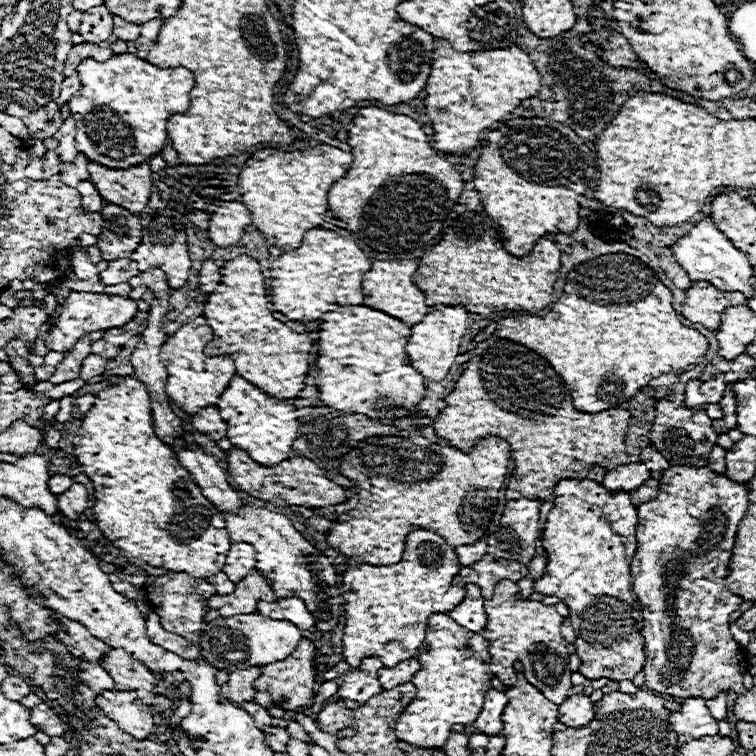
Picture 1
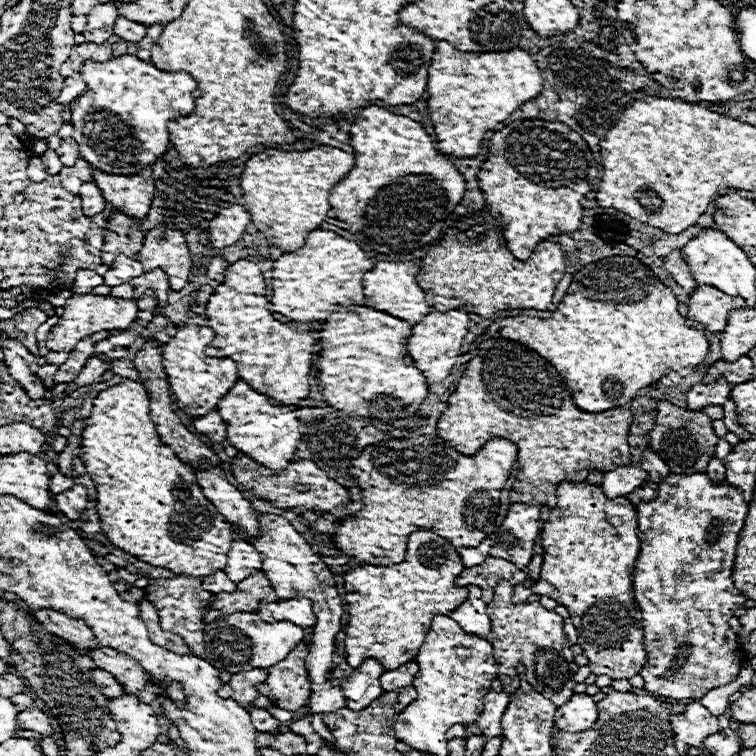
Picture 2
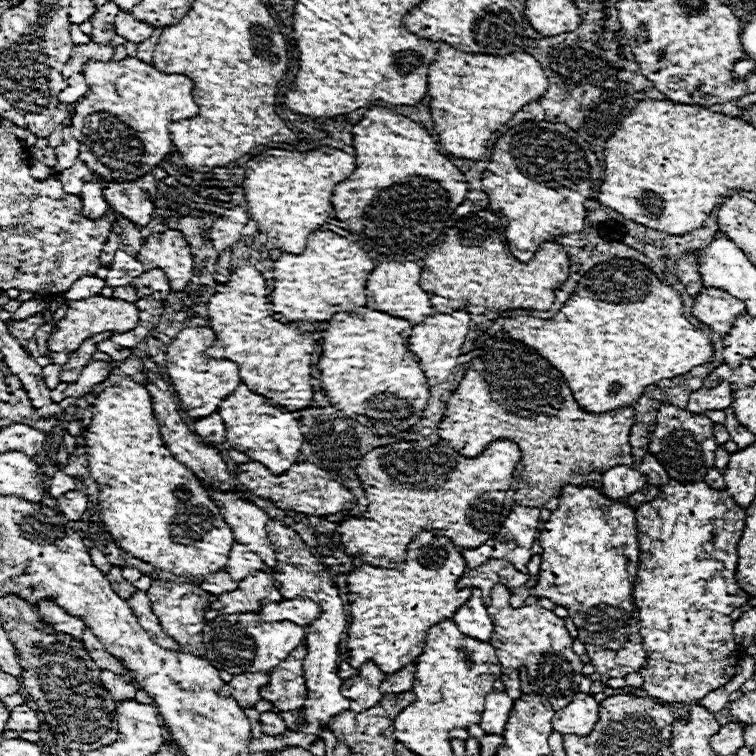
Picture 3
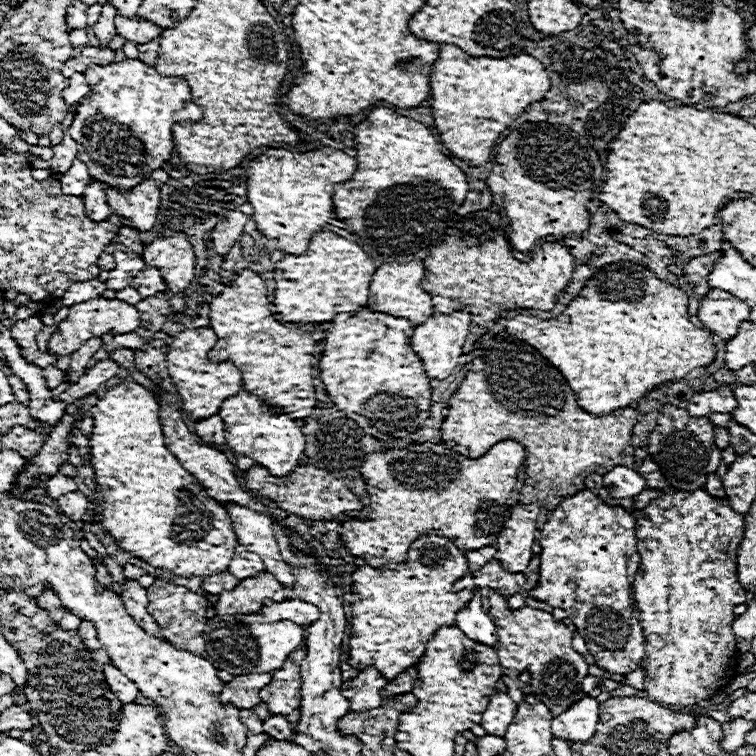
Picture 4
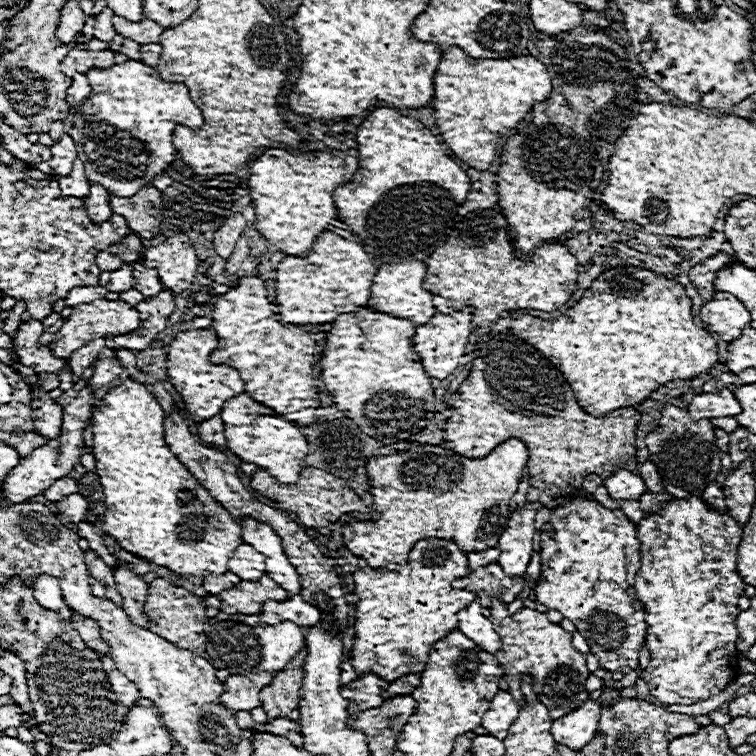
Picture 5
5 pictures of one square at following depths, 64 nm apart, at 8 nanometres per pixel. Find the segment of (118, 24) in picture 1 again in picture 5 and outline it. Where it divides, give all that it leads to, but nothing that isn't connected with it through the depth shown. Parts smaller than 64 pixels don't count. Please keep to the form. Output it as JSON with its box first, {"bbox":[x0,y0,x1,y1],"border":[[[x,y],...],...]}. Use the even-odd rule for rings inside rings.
{"bbox":[112,16,164,44],"border":[[[114,16],[112,18],[114,22],[114,28],[120,36],[124,38],[130,38],[138,44],[152,44],[152,42],[158,42],[160,40],[160,34],[164,32],[164,28],[152,20],[140,20],[140,22],[130,22],[130,20],[124,20],[122,16]]]}

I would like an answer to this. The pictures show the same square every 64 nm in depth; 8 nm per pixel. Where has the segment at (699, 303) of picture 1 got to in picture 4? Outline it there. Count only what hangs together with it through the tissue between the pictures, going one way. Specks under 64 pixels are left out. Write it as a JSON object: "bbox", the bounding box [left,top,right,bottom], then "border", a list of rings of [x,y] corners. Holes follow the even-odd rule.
{"bbox":[698,288,750,340],"border":[[[716,288],[700,300],[698,308],[698,318],[702,324],[722,340],[730,340],[738,332],[740,322],[748,320],[748,314],[750,310],[742,300]]]}

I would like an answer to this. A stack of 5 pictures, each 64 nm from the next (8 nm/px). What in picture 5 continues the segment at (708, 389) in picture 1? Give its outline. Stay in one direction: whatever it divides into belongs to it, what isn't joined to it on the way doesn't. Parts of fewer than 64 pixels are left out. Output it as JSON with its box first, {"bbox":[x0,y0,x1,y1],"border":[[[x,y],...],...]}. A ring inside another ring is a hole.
{"bbox":[688,388,740,420],"border":[[[722,388],[712,394],[698,394],[688,406],[692,420],[700,418],[718,418],[718,416],[736,416],[740,414],[740,404],[728,388]]]}

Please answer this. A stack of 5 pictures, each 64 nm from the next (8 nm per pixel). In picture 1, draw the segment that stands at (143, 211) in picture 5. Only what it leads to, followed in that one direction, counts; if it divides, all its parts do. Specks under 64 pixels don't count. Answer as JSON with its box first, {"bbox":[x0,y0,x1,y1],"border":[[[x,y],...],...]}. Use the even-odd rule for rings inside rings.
{"bbox":[88,160,152,214],"border":[[[90,160],[88,172],[92,184],[96,184],[100,196],[104,196],[106,202],[122,206],[132,214],[142,214],[152,192],[152,170],[148,164],[116,170],[104,168],[102,164]]]}

